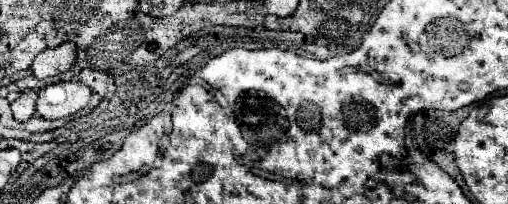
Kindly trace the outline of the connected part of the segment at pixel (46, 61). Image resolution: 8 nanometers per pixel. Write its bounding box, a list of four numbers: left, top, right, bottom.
[32,41,76,79]

